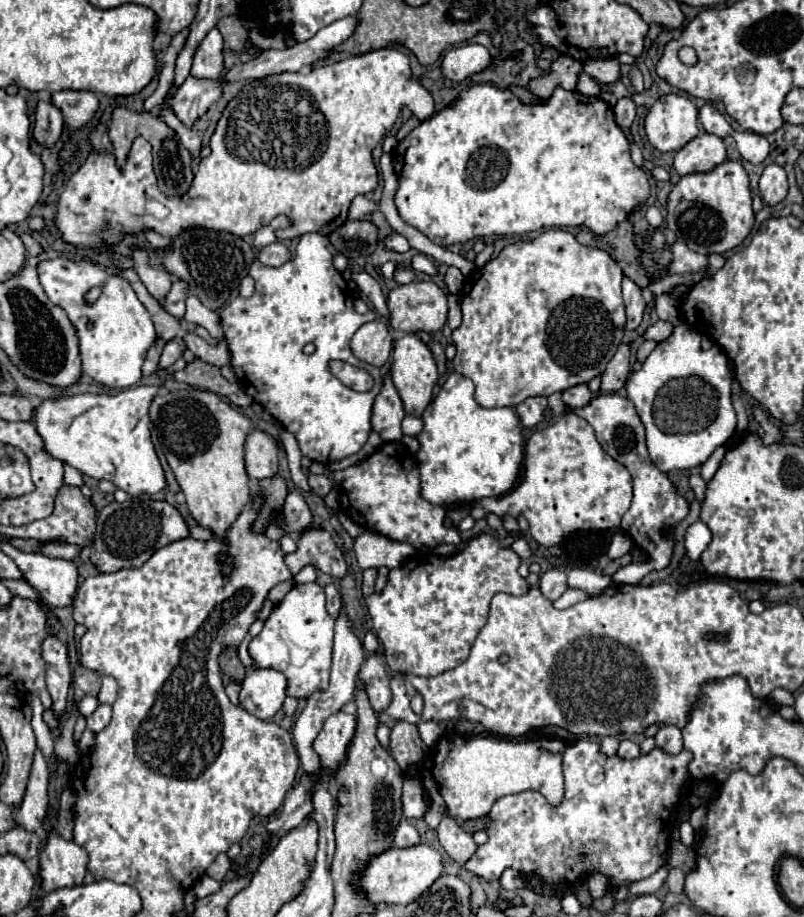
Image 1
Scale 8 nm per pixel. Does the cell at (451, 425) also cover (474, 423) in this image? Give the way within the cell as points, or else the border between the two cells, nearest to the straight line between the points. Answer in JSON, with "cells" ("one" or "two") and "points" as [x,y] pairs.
{"cells":"one","points":[[454,435]]}

